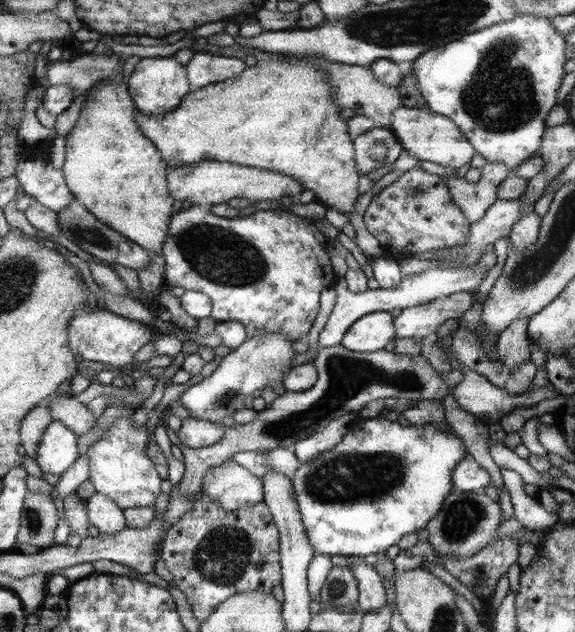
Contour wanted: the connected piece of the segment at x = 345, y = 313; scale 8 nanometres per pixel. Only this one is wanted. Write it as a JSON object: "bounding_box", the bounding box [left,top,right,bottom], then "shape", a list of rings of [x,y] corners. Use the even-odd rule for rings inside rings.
{"bounding_box":[318,265,488,348],"shape":[[[477,265],[469,268],[462,268],[461,266],[456,266],[456,268],[432,268],[432,270],[426,270],[426,272],[403,276],[401,283],[394,288],[368,288],[358,294],[350,292],[347,280],[344,277],[338,278],[333,286],[337,296],[336,303],[328,316],[328,322],[320,332],[318,346],[322,348],[342,344],[344,336],[350,331],[352,325],[364,315],[372,314],[373,312],[388,312],[394,310],[394,308],[405,310],[412,306],[420,306],[421,304],[439,300],[457,292],[473,293],[478,290],[488,271],[488,269],[482,269]]]}

